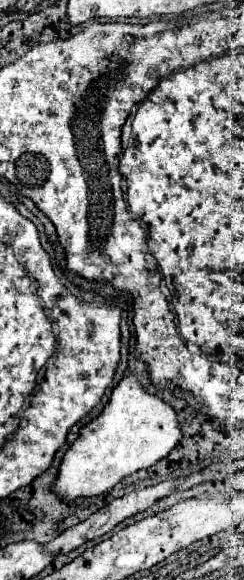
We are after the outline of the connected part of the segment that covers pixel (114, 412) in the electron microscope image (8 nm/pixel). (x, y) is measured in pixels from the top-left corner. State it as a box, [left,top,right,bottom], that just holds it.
[52,376,182,500]

